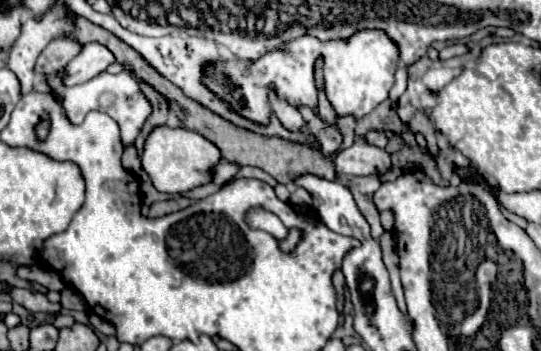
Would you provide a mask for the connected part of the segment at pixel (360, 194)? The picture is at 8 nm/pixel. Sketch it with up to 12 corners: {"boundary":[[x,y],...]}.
{"boundary":[[378,174],[352,176],[352,192],[360,214],[378,240],[384,228],[372,194],[380,186]]}

